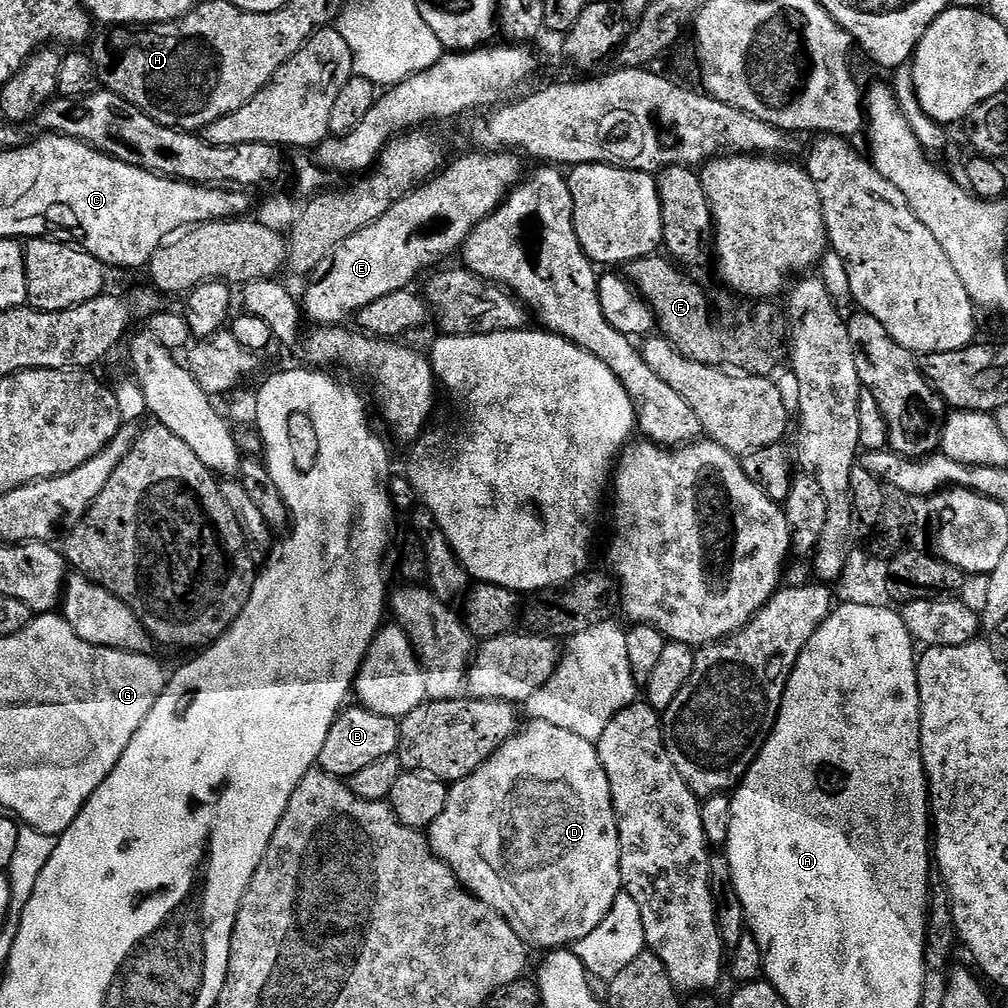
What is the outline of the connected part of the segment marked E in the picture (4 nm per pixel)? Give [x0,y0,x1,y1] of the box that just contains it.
[302,150,525,326]

